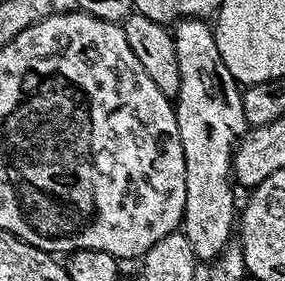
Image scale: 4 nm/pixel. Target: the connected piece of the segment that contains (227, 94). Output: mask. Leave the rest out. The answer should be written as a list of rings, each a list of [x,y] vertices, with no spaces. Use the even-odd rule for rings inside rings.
[[[181,19],[172,28],[173,40],[175,41],[175,57],[179,57],[179,93],[175,100],[175,110],[177,112],[177,124],[179,125],[179,141],[183,141],[183,161],[185,162],[185,180],[187,181],[187,201],[185,202],[185,212],[181,218],[180,230],[191,241],[191,249],[196,253],[198,260],[213,261],[218,258],[217,254],[229,243],[229,234],[235,231],[235,211],[233,215],[233,187],[235,188],[235,152],[247,130],[247,124],[243,117],[243,101],[241,100],[242,88],[235,77],[223,65],[219,57],[219,45],[213,36],[213,28],[203,19]]]

